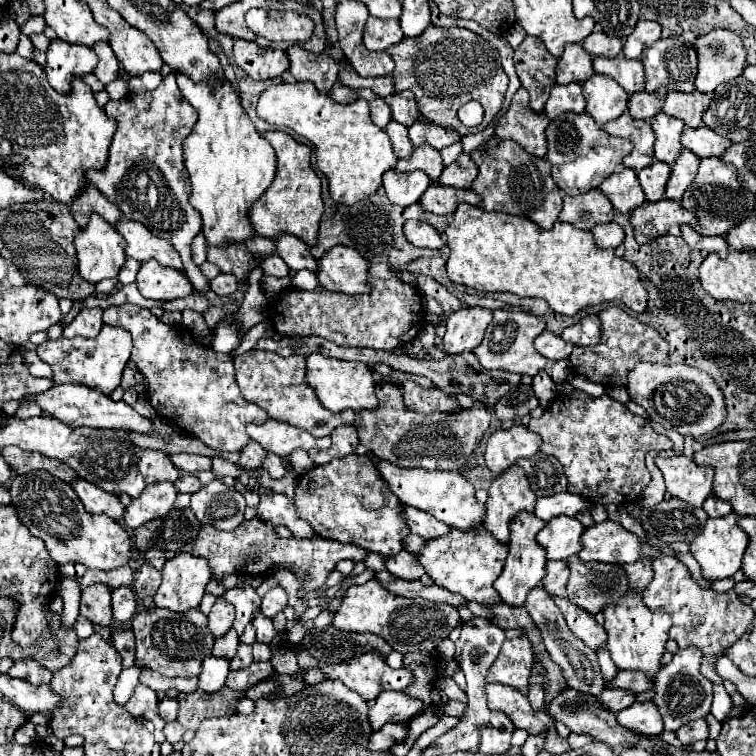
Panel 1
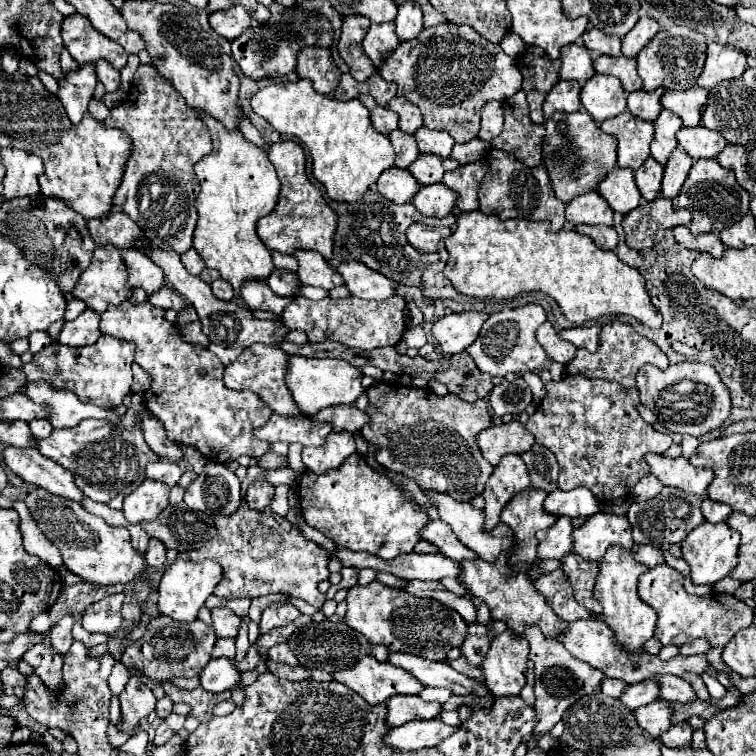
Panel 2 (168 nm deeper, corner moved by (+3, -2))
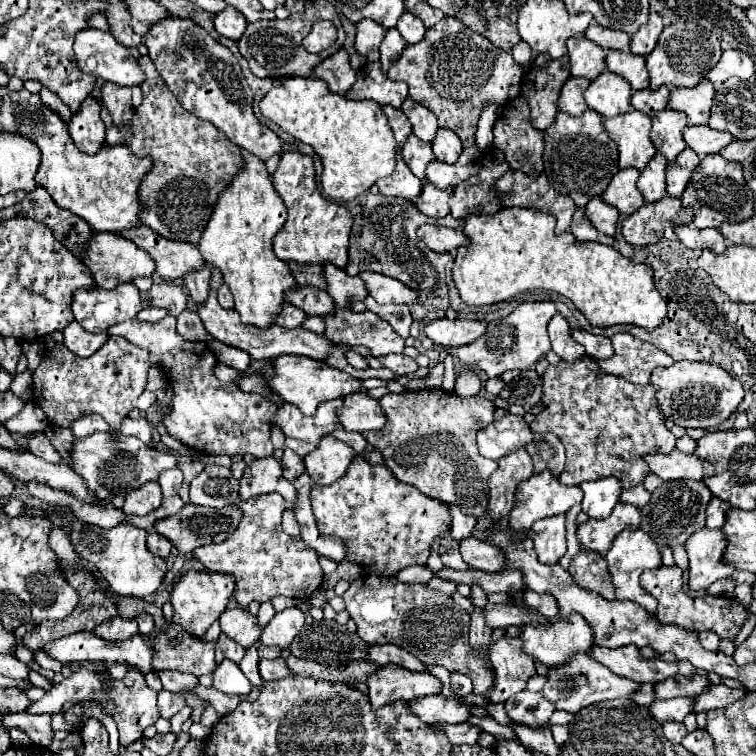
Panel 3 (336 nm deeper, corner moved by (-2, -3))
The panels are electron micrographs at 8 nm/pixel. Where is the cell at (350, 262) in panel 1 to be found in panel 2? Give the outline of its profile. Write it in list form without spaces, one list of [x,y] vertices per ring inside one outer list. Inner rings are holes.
[[[356,261],[340,263],[336,267],[336,273],[342,275],[344,287],[354,297],[382,301],[394,295],[394,281],[390,281],[378,271],[372,271],[370,267],[364,267],[364,263],[356,263]]]

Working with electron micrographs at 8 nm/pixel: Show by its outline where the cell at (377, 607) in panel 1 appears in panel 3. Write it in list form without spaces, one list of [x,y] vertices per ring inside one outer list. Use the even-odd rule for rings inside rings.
[[[371,574],[353,580],[343,600],[345,610],[357,624],[357,634],[367,644],[395,644],[417,656],[421,662],[467,674],[473,680],[475,696],[489,692],[493,686],[489,664],[469,650],[469,614],[455,604],[451,596],[431,590],[427,584],[403,584],[395,578]]]

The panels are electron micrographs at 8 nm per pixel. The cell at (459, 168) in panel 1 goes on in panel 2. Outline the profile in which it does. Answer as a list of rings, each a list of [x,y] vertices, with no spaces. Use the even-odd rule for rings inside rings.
[[[480,159],[476,163],[460,165],[456,171],[444,173],[442,183],[460,195],[460,199],[456,203],[456,207],[460,211],[478,209],[478,187],[486,175],[486,169],[488,169],[486,161]],[[478,171],[480,171],[480,177],[478,177]]]

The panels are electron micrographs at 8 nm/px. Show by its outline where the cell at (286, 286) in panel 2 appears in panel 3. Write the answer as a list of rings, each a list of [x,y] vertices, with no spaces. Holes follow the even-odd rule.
[[[297,288],[287,292],[285,300],[295,308],[301,308],[307,316],[329,316],[335,308],[331,296],[319,288]]]

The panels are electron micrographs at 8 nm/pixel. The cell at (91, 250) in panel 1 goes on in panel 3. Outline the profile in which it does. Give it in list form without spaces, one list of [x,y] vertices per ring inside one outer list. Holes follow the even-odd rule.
[[[121,284],[115,290],[79,290],[73,296],[73,316],[87,332],[107,332],[109,326],[135,318],[141,310],[139,290]]]

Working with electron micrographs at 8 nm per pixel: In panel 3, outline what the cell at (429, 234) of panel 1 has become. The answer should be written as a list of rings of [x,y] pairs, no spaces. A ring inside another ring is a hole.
[[[421,226],[417,236],[433,250],[433,252],[451,252],[463,244],[469,244],[467,236],[461,230],[445,228],[445,226]]]

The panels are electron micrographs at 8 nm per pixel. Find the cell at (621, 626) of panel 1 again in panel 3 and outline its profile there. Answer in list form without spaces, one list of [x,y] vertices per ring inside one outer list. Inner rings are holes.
[[[625,528],[615,540],[611,550],[605,556],[607,566],[609,566],[609,574],[611,580],[615,584],[615,596],[617,600],[631,600],[637,602],[639,606],[643,606],[649,612],[657,610],[657,600],[653,596],[649,596],[649,592],[645,592],[639,584],[639,576],[643,570],[655,570],[661,566],[661,552],[657,548],[657,544],[653,544],[653,540],[649,538],[649,534],[641,532],[639,528]]]

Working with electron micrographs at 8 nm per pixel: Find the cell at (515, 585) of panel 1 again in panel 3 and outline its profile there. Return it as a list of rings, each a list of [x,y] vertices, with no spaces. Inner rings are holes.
[[[551,472],[533,474],[517,486],[517,502],[509,514],[509,526],[517,532],[529,532],[535,520],[565,514],[579,502],[579,486],[565,486]]]

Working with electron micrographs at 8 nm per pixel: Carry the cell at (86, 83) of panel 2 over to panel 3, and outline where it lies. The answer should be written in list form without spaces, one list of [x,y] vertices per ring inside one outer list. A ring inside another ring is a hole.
[[[89,96],[81,110],[71,116],[69,136],[77,144],[77,148],[85,154],[97,154],[101,146],[105,146],[105,124],[99,116],[101,106]]]

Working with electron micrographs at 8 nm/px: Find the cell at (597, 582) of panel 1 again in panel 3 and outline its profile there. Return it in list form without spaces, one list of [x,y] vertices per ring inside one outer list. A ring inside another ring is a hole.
[[[583,550],[579,552],[569,566],[569,574],[573,576],[575,584],[583,590],[593,590],[601,594],[605,600],[615,600],[615,588],[609,580],[607,562],[601,554]]]

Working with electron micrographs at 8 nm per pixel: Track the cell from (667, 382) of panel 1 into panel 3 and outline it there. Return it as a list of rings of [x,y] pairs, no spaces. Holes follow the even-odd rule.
[[[675,362],[671,368],[655,368],[651,382],[659,388],[661,412],[683,428],[711,428],[727,420],[743,400],[743,386],[729,372],[705,362]]]

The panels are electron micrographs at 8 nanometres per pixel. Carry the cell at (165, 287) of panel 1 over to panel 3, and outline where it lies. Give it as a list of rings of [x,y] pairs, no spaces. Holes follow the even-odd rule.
[[[93,232],[89,242],[91,244],[87,244],[87,256],[81,258],[81,262],[89,268],[89,274],[99,288],[115,288],[123,282],[131,282],[137,276],[151,276],[155,272],[155,262],[149,258],[149,254],[121,234]]]

